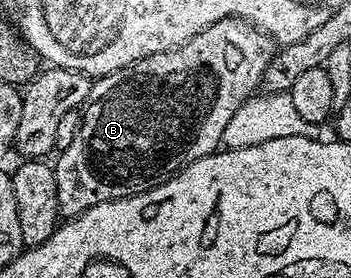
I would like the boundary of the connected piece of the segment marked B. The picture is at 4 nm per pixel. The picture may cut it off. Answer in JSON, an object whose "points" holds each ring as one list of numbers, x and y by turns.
{"points":[[226,18,205,28,205,32,197,32,197,36,185,44,145,56,145,60,137,60,112,74,96,77,87,103,82,107,79,131,73,136,73,144,58,151,59,159,53,162,60,215,70,220,97,204,149,192,189,164,216,153,229,120,262,83,267,53,272,46,271,39,256,26,240,18]]}

